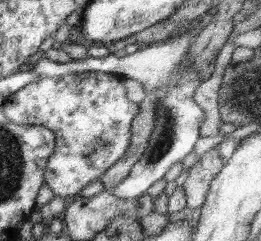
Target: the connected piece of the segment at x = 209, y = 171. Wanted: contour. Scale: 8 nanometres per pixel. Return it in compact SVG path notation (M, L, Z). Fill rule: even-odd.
M214 147L205 152L189 169L189 177L182 187L188 208L193 210L203 207L211 182L217 177L224 164L224 159L218 153L218 147Z

